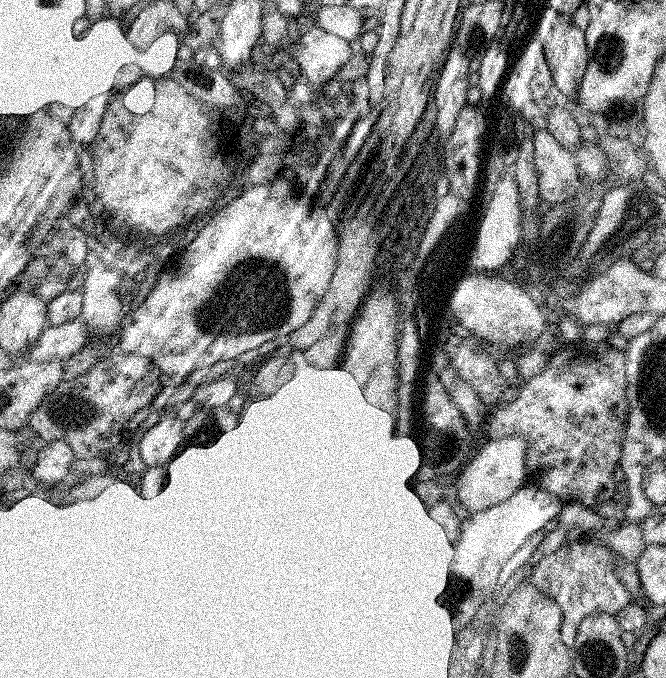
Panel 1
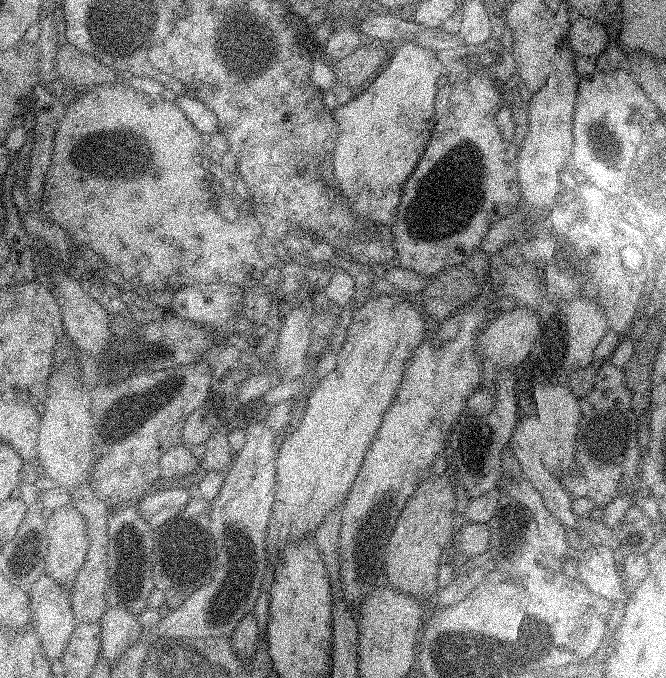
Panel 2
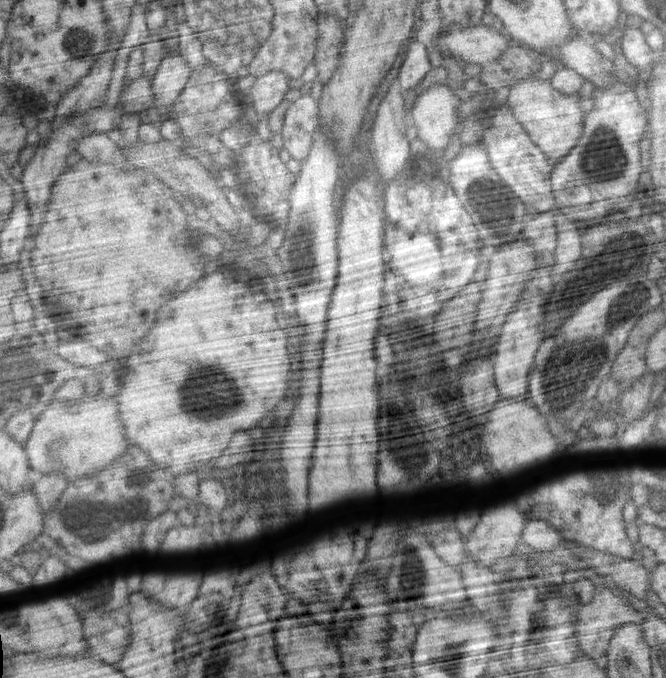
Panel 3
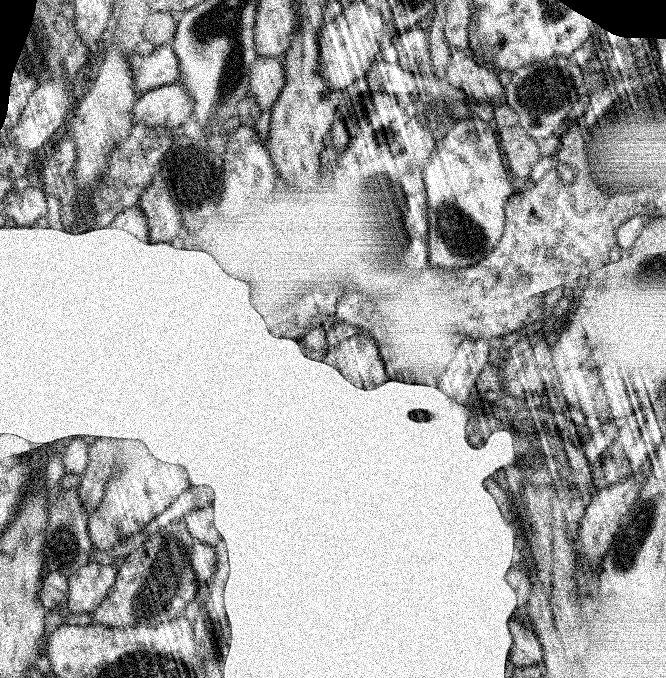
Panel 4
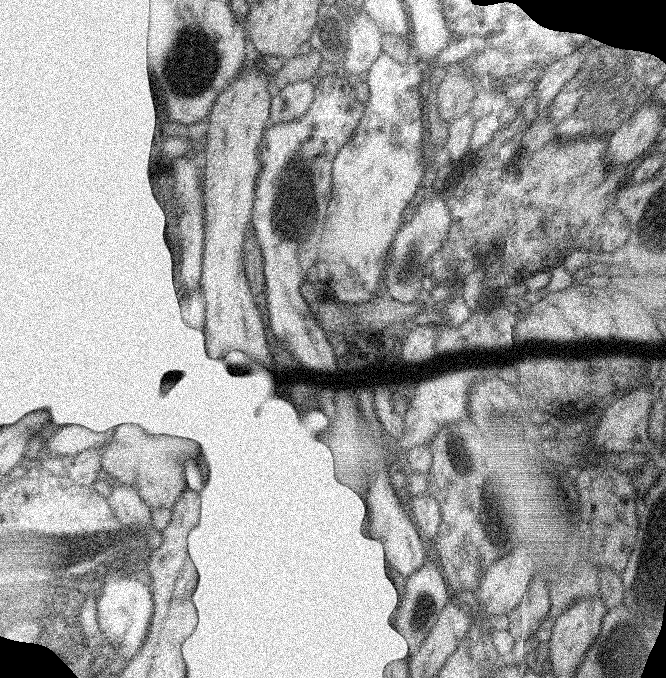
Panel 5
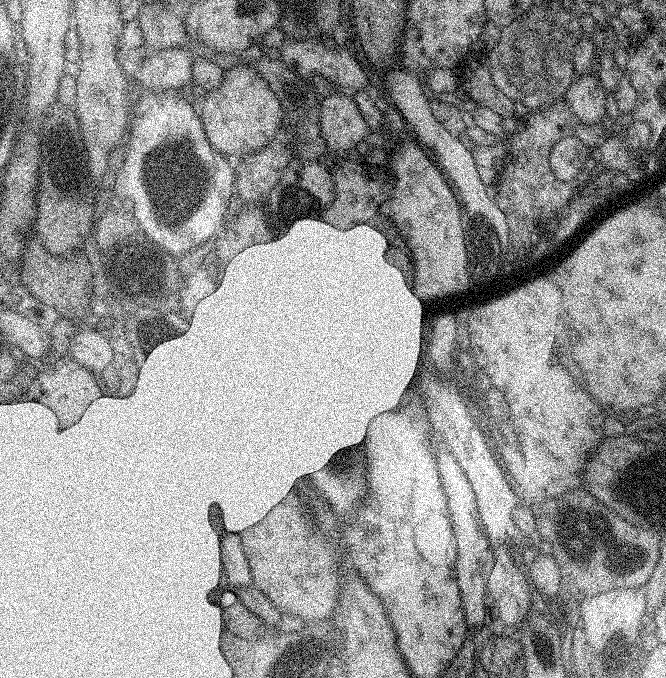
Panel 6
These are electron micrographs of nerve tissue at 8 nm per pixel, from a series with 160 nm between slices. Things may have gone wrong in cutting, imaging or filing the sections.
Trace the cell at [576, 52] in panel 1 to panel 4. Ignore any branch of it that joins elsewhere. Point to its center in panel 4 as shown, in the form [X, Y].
[347, 43]

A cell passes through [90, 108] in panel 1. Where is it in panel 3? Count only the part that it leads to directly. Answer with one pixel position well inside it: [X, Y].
[14, 238]

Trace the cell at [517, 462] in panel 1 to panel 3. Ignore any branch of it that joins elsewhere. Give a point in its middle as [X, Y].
[499, 532]

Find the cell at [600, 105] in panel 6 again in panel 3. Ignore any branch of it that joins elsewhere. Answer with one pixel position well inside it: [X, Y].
[174, 74]

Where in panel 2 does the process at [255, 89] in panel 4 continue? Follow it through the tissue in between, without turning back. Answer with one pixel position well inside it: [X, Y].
[588, 39]

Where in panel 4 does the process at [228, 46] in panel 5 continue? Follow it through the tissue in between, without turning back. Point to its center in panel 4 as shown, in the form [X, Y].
[247, 177]

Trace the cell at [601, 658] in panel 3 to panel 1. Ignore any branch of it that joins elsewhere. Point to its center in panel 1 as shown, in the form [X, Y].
[582, 575]

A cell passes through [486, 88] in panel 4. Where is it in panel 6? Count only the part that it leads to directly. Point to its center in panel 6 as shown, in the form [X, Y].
[338, 67]

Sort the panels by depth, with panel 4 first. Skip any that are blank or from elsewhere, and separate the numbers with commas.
4, 2, 5, 6, 3, 1

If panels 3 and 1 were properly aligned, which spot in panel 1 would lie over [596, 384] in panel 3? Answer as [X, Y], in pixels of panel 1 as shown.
[605, 289]

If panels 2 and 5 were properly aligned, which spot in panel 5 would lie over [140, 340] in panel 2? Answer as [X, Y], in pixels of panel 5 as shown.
[496, 405]

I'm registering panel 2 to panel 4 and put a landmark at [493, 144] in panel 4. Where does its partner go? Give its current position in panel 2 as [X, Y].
[384, 74]

